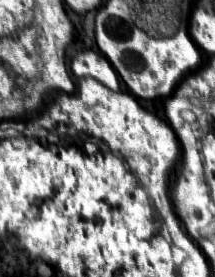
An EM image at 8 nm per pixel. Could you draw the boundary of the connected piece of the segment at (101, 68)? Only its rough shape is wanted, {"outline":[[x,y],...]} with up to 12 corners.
{"outline":[[93,50],[79,52],[71,62],[77,78],[119,90],[117,72]]}

